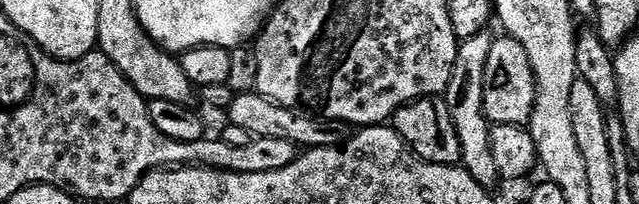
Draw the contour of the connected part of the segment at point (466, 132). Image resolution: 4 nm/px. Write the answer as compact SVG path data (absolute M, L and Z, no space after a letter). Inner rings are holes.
M483 33L471 39L461 40L456 53L456 65L452 65L452 77L448 81L444 98L452 113L452 121L456 125L456 133L460 137L462 150L461 166L478 183L483 185L499 182L496 160L492 157L492 141L490 140L491 122L484 113L484 73L488 65L488 53L492 53L494 39Z

